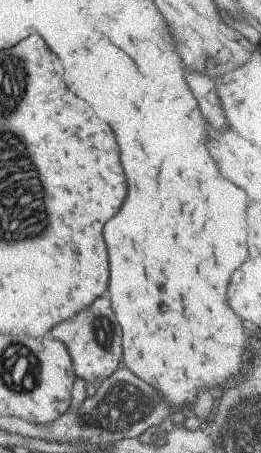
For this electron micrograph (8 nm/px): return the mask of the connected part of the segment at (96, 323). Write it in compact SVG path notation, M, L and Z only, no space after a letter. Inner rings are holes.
M106 294L100 296L90 308L82 310L80 314L76 314L70 320L60 322L52 330L52 338L63 342L69 350L75 373L87 383L104 382L117 371L116 368L122 362L121 336L122 329L114 316L114 310L110 306L110 300Z

